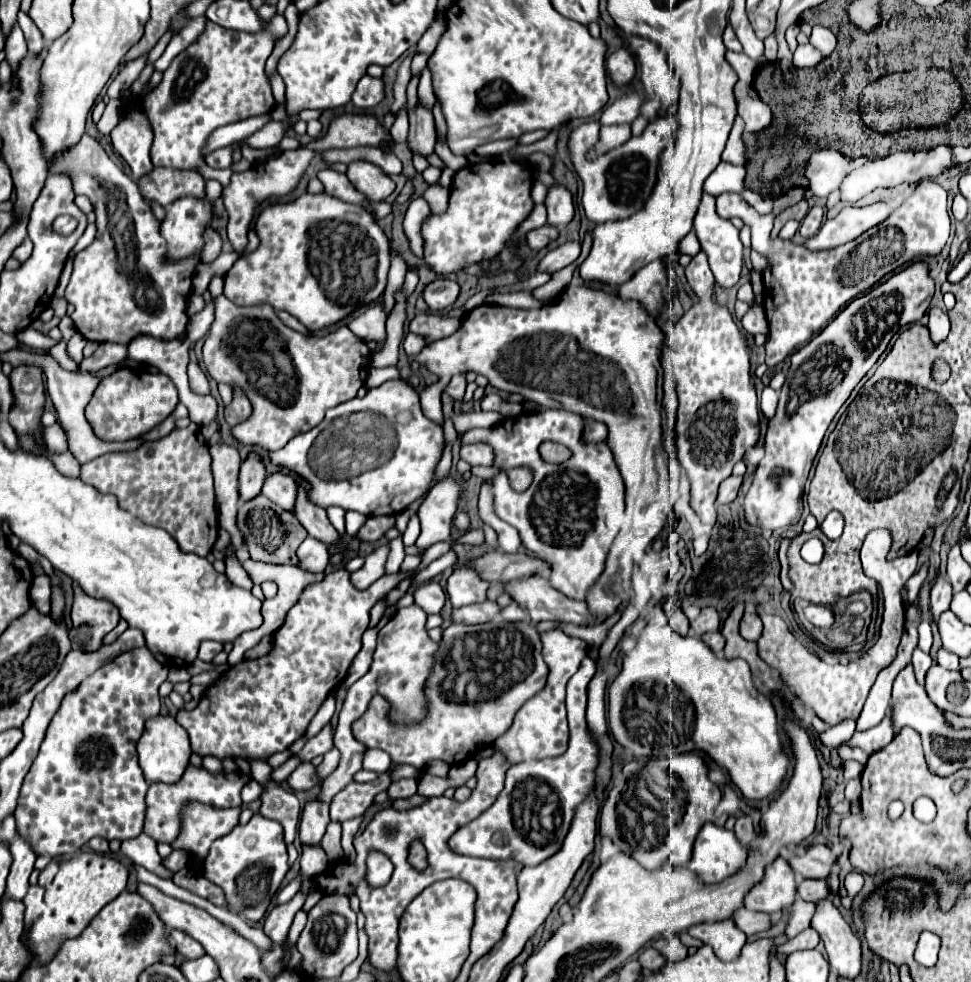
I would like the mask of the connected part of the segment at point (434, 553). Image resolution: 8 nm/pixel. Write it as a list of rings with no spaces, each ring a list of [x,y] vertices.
[[[436,542],[436,544],[432,544],[424,554],[422,554],[422,562],[420,562],[420,568],[418,568],[418,572],[422,570],[422,568],[426,568],[426,564],[430,564],[432,560],[436,560],[438,556],[442,556],[444,552],[448,552],[450,550],[450,542]]]

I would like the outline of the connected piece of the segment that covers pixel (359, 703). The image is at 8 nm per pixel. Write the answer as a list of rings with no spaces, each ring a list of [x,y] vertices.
[[[410,606],[410,608],[402,608],[398,610],[398,616],[394,614],[388,624],[384,628],[380,628],[378,632],[378,644],[374,650],[374,660],[370,670],[348,688],[344,706],[338,714],[338,726],[336,726],[336,734],[334,734],[334,744],[340,750],[340,764],[338,768],[322,782],[320,786],[320,794],[316,800],[322,802],[332,802],[332,798],[346,786],[352,782],[354,772],[358,772],[362,768],[362,756],[364,756],[364,746],[352,736],[352,722],[357,720],[366,712],[368,702],[372,700],[372,696],[378,692],[382,696],[386,696],[388,700],[394,700],[396,706],[396,718],[398,722],[420,722],[426,714],[426,698],[424,698],[424,684],[426,678],[430,676],[432,670],[432,662],[434,662],[434,650],[438,648],[438,644],[434,644],[428,634],[426,634],[426,612],[418,606]]]

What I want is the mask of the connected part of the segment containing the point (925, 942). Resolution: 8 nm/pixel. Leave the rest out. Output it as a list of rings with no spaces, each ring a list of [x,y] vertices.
[[[922,932],[920,940],[918,940],[918,946],[914,950],[914,960],[920,964],[920,966],[934,966],[936,964],[936,958],[938,958],[938,950],[940,950],[940,940],[938,936],[930,934],[930,932]]]

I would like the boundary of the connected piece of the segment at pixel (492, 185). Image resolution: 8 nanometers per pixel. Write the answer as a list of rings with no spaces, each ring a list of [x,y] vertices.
[[[478,162],[458,170],[450,186],[446,212],[430,214],[420,230],[428,268],[448,276],[498,258],[534,208],[530,190],[532,168],[528,162]]]

